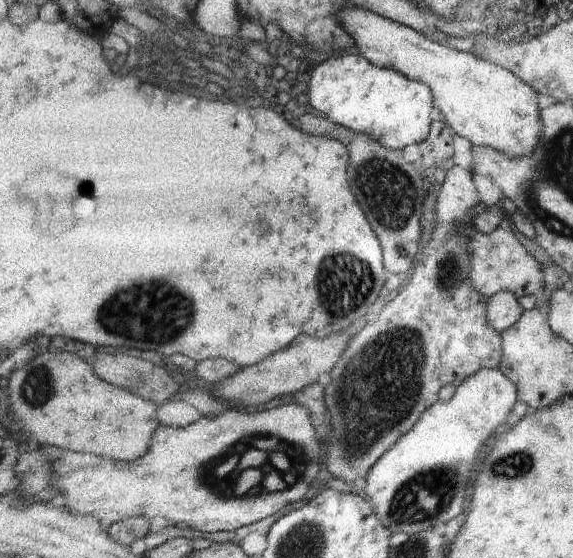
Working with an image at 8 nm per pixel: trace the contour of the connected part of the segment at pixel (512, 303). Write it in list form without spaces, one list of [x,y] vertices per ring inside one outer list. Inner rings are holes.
[[[501,290],[487,299],[485,317],[493,331],[501,333],[512,328],[522,313],[517,298],[511,292]]]

